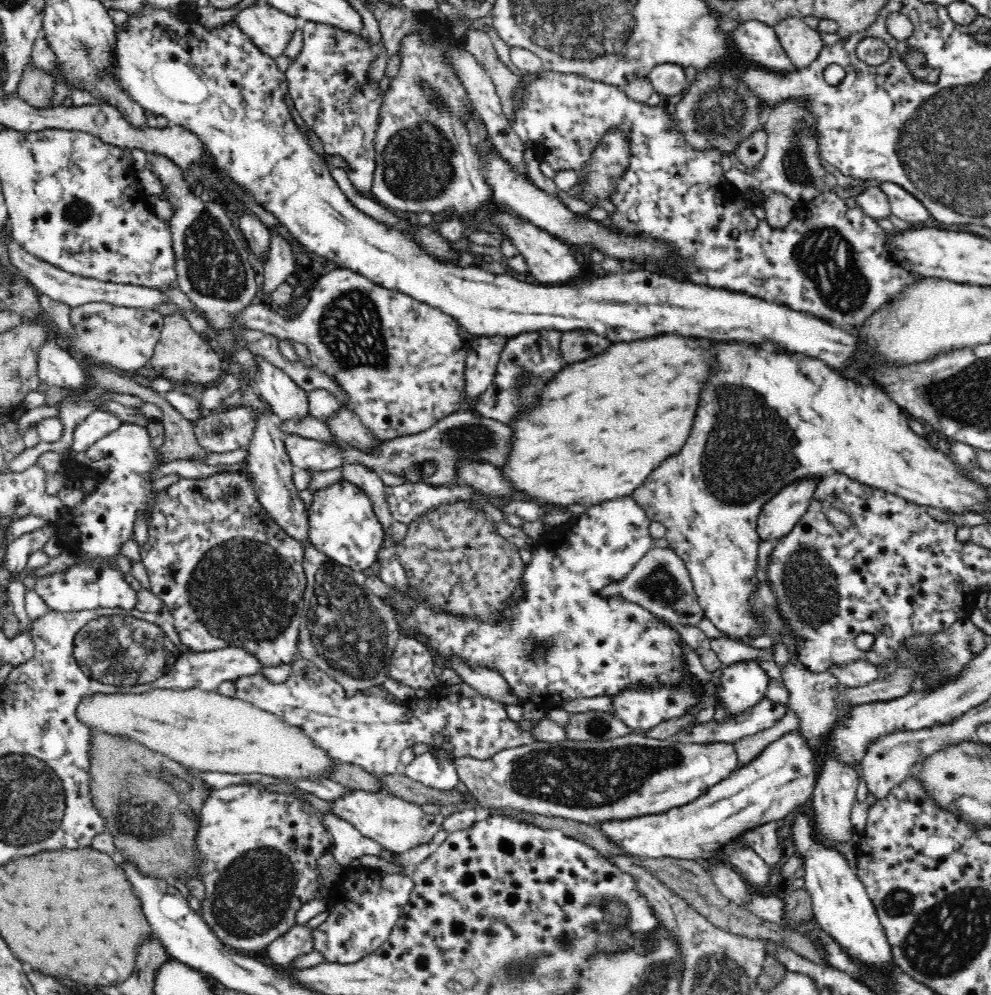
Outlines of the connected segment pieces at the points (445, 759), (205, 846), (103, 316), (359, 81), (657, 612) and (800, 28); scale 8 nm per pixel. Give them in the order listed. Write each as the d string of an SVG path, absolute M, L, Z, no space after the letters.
M432 749L416 755L405 768L405 774L420 784L442 793L455 793L459 772L457 761L444 749Z
M250 784L230 785L226 786L226 788L214 788L210 791L201 807L201 811L198 813L193 841L193 866L197 872L196 877L198 877L206 887L204 898L202 898L202 903L200 904L200 916L204 919L206 925L210 927L210 931L213 933L215 939L229 949L231 953L247 954L248 952L266 949L270 944L292 930L291 928L296 926L296 914L301 907L307 901L322 896L322 894L318 894L322 887L319 885L314 862L316 862L316 858L320 856L322 852L326 851L326 842L328 842L329 837L329 832L324 828L324 825L320 823L320 819L316 817L316 813L310 811L310 807L306 805L306 802L297 799L290 793L271 793L264 788L255 787Z
M89 302L71 307L71 325L75 329L67 347L73 355L89 356L99 364L105 364L116 371L134 373L151 362L153 352L163 334L166 316L160 312L115 305L107 302Z
M308 20L301 22L299 30L303 36L303 48L300 54L298 54L298 57L296 59L292 59L289 69L285 72L288 92L295 103L295 108L301 114L307 128L312 130L312 132L315 132L316 136L320 139L324 152L326 154L330 154L330 156L340 156L340 158L346 162L346 166L344 166L343 169L346 171L350 182L352 182L352 186L356 188L356 192L363 197L371 196L372 179L374 168L376 166L373 142L379 127L380 119L382 119L383 106L384 103L386 103L386 91L384 92L384 90L380 88L380 81L376 82L376 80L372 80L372 78L370 78L372 62L376 62L376 60L378 60L378 50L376 50L376 46L374 46L374 42L370 40L370 36L366 34L366 31L363 29L363 25L358 29L350 29L340 28L339 25L336 24L324 24L320 21Z
M651 546L640 556L640 560L624 574L620 580L614 580L604 586L604 592L610 596L618 596L626 602L640 605L654 616L683 627L696 627L705 617L700 606L689 570L684 560L672 547L659 548Z
M791 17L773 26L781 48L796 70L810 66L824 48L820 32L810 28L803 19Z

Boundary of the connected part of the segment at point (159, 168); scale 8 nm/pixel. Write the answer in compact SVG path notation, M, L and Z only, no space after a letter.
M148 154L148 167L170 188L172 202L177 208L171 218L174 232L173 247L178 256L179 289L191 304L205 312L209 326L226 328L233 326L228 314L248 306L258 292L256 270L250 263L250 254L235 222L235 218L219 202L201 201L195 191L180 178L180 166L168 157Z

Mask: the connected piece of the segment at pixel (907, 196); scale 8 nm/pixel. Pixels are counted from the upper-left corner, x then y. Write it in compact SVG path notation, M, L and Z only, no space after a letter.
M882 182L880 186L888 194L891 212L898 218L916 224L931 216L928 207L903 186L893 182Z

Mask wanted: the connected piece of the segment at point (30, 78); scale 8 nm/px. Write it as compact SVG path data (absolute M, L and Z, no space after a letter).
M28 66L19 84L18 96L34 109L51 109L58 105L54 102L56 85L52 75Z

